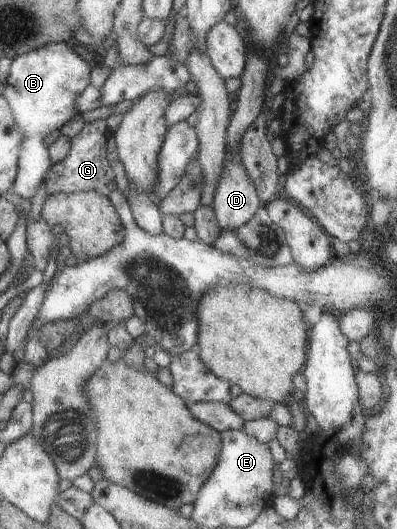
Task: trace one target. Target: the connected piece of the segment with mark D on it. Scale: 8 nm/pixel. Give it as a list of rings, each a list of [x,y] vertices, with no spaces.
[[[241,145],[237,149],[229,149],[227,147],[227,159],[225,159],[225,165],[223,165],[223,171],[221,171],[219,185],[217,185],[215,195],[213,195],[212,205],[220,228],[223,231],[235,231],[235,229],[239,229],[239,227],[245,225],[254,216],[254,213],[257,213],[257,209],[262,204],[259,195],[257,195],[253,180],[247,175],[247,171],[243,167]]]

